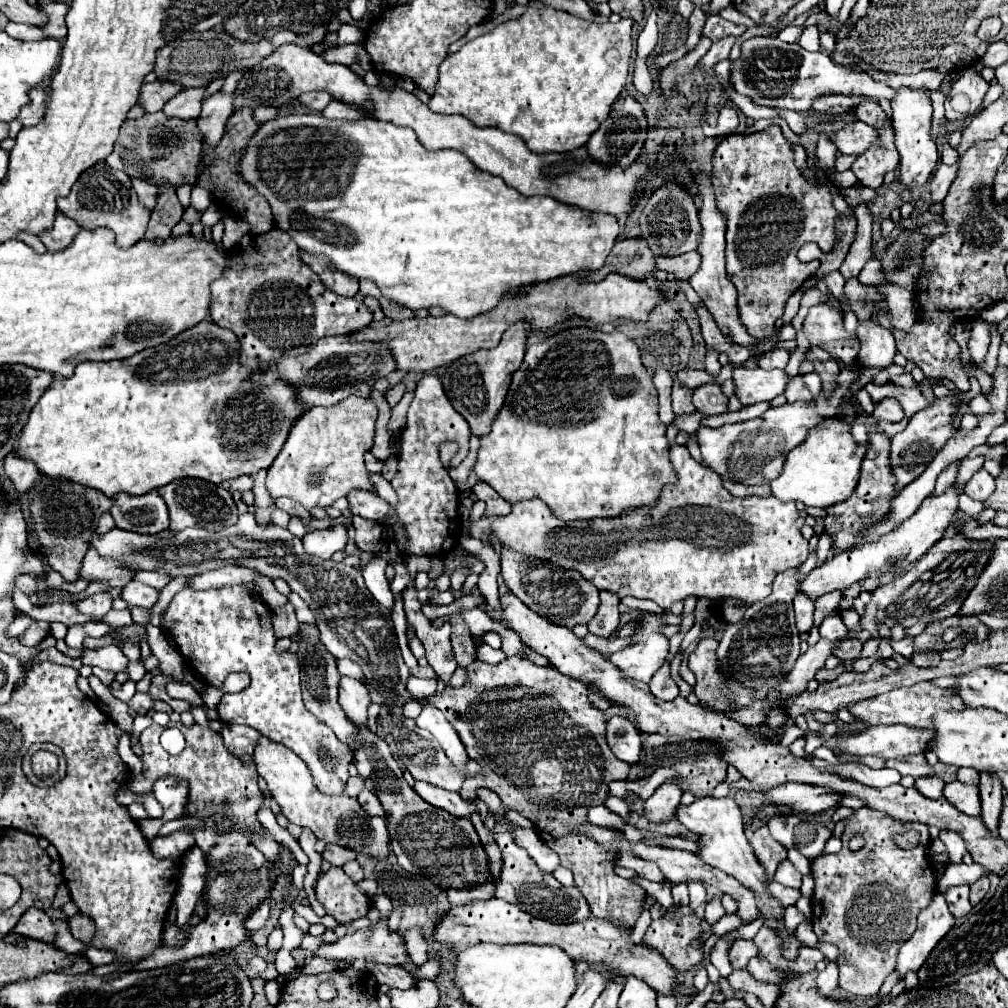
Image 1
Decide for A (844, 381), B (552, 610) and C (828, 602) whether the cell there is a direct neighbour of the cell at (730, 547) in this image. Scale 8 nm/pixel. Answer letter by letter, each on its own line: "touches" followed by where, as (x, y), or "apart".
A: touches (714, 471)
B: touches (555, 563)
C: apart

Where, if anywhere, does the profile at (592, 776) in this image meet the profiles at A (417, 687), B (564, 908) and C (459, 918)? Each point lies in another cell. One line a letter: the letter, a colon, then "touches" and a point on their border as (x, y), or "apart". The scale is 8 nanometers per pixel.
A: touches (417, 696)
B: touches (584, 897)
C: touches (611, 918)

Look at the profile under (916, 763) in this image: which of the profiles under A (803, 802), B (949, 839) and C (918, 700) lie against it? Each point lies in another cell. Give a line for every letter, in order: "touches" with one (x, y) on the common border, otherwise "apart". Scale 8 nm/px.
A: apart
B: apart
C: apart

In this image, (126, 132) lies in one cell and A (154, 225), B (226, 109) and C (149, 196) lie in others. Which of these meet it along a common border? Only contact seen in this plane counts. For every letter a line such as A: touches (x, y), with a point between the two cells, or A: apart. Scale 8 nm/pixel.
A: touches (167, 182)
B: touches (200, 132)
C: touches (145, 181)

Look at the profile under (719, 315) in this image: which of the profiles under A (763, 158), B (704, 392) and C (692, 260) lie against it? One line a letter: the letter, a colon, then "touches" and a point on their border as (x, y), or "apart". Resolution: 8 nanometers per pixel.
A: touches (724, 261)
B: apart
C: touches (700, 264)

